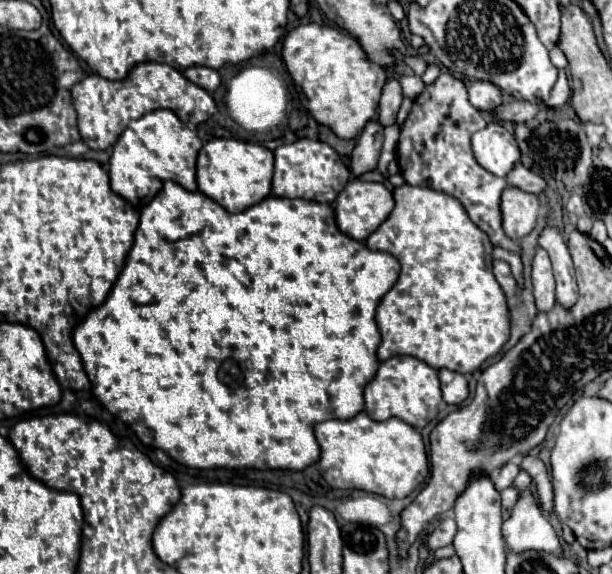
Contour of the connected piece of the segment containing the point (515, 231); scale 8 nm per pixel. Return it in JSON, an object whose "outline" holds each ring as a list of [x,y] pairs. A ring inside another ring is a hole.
{"outline":[[[507,187],[501,195],[501,217],[503,217],[503,231],[509,239],[517,241],[531,233],[537,223],[539,199],[537,195],[523,193],[521,189]]]}

